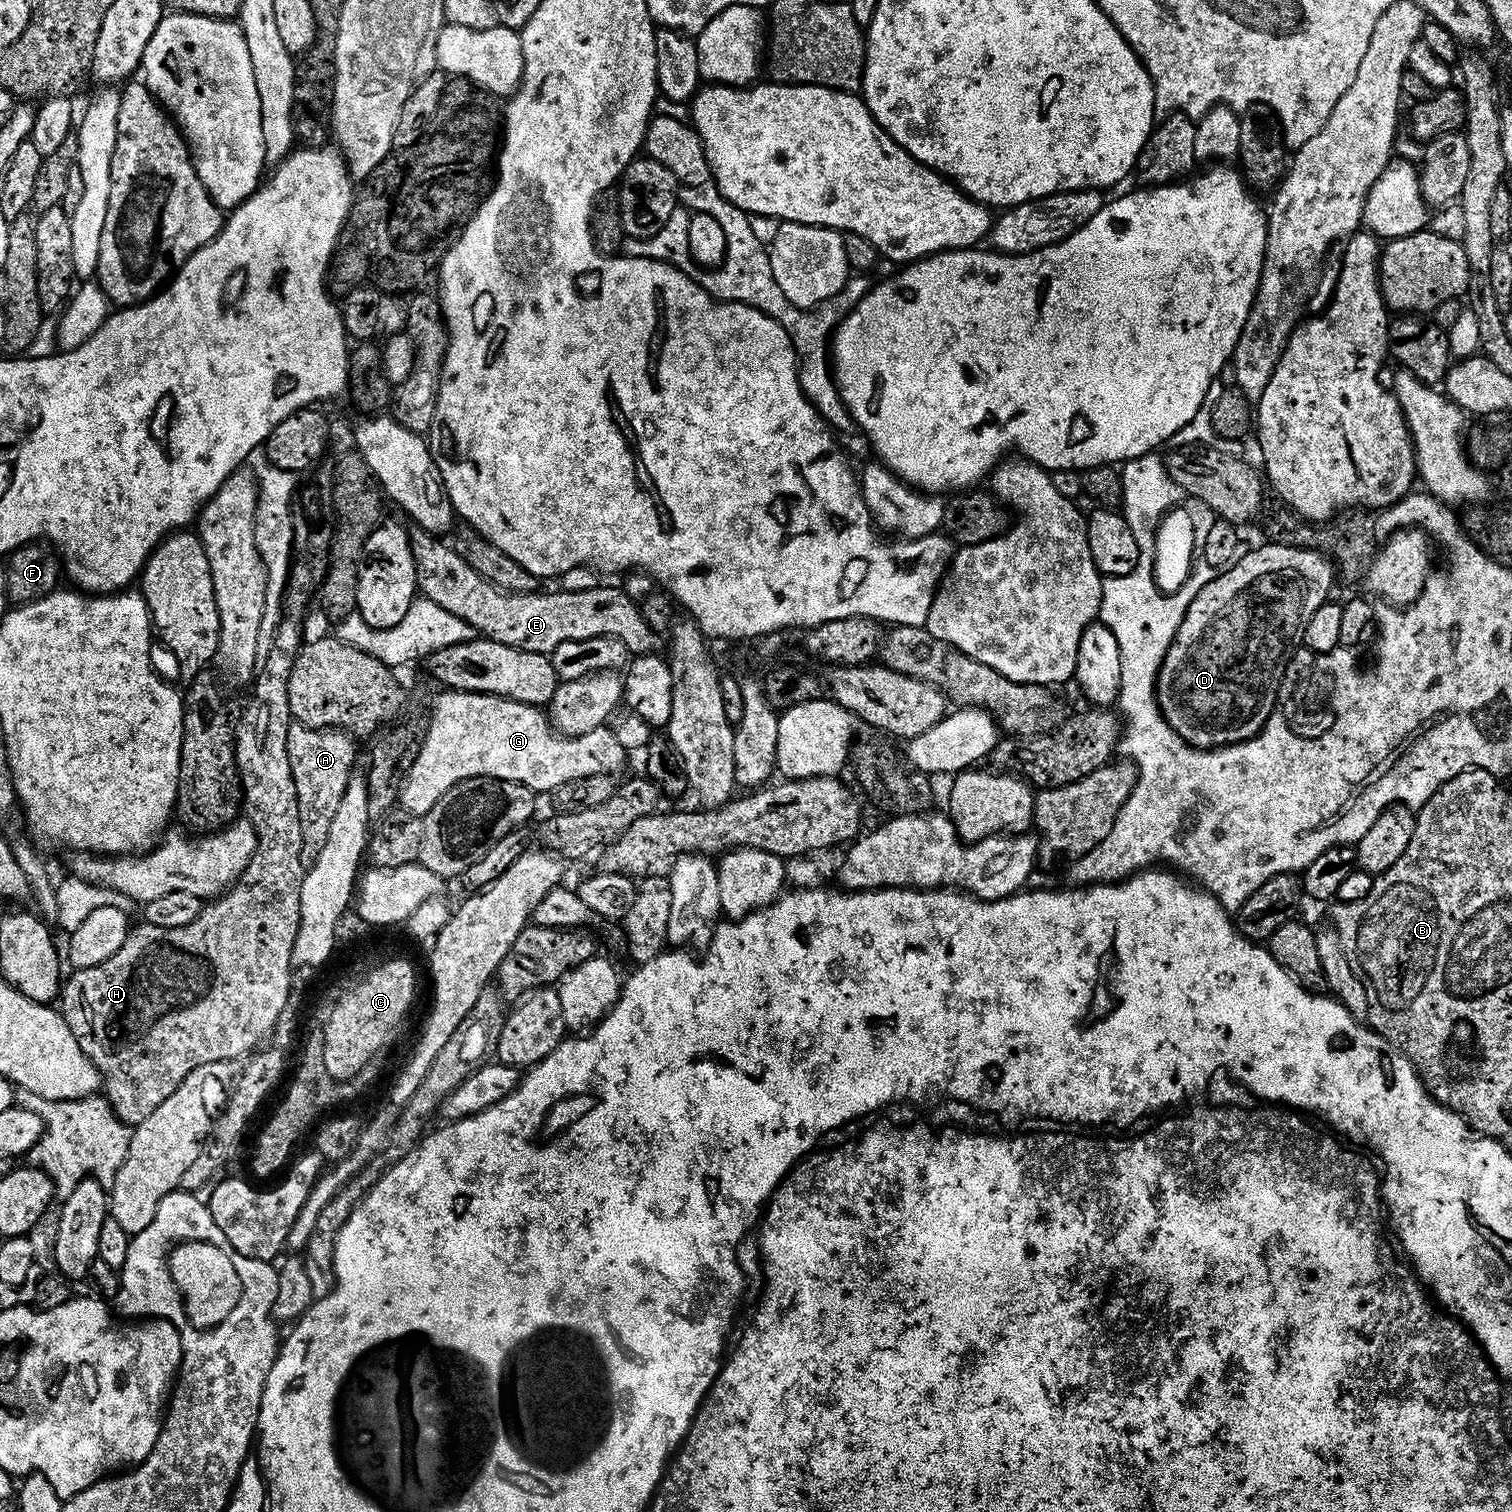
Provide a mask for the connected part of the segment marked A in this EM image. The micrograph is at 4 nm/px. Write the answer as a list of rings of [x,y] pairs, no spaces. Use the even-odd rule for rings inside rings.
[[[293,723],[288,735],[291,772],[298,790],[299,821],[302,827],[302,862],[305,869],[316,865],[325,844],[330,842],[330,826],[342,806],[344,791],[354,775],[356,744],[349,733],[339,730],[317,730]]]

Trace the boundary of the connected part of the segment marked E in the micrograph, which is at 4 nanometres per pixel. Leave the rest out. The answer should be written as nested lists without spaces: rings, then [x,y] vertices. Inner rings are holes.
[[[431,533],[411,535],[417,591],[425,599],[469,623],[483,639],[549,657],[566,646],[566,642],[586,642],[594,638],[620,640],[633,657],[650,656],[657,651],[657,632],[650,630],[641,605],[631,600],[623,587],[601,586],[586,590],[586,594],[557,590],[535,596],[515,596],[498,591],[486,582],[486,578],[470,570],[455,547],[444,542]]]

